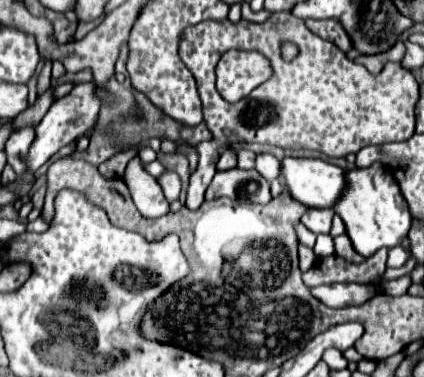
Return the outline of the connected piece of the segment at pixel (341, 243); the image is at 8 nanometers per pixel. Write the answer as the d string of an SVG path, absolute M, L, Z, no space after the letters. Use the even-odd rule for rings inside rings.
M338 236L338 238L334 238L334 246L336 246L336 256L340 256L340 258L344 258L344 260L348 260L348 262L360 264L360 262L364 260L364 256L360 256L360 254L352 248L348 236Z

